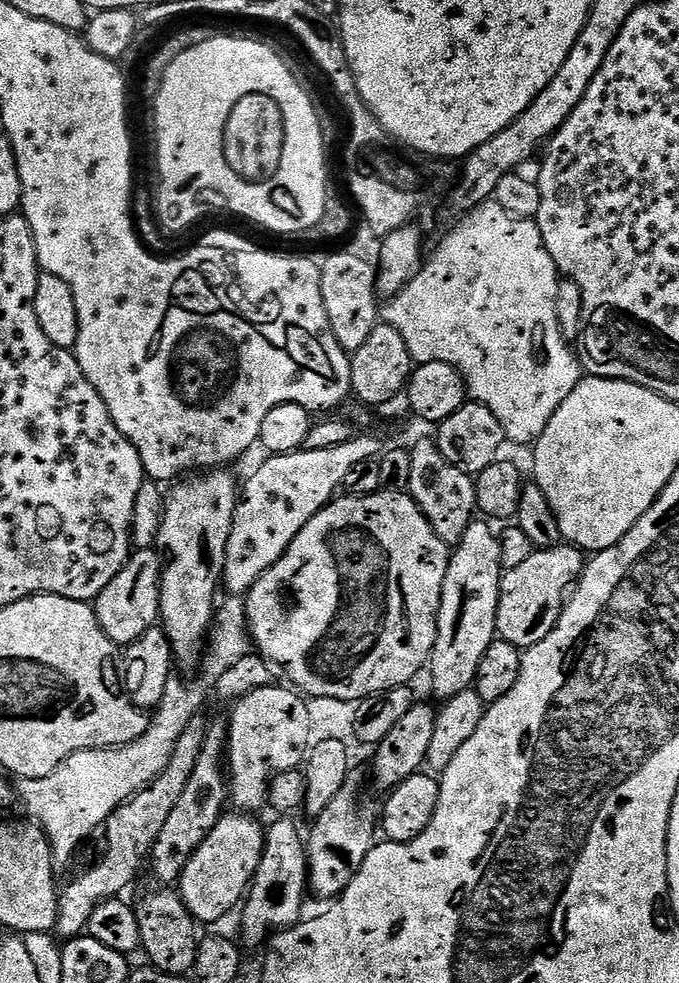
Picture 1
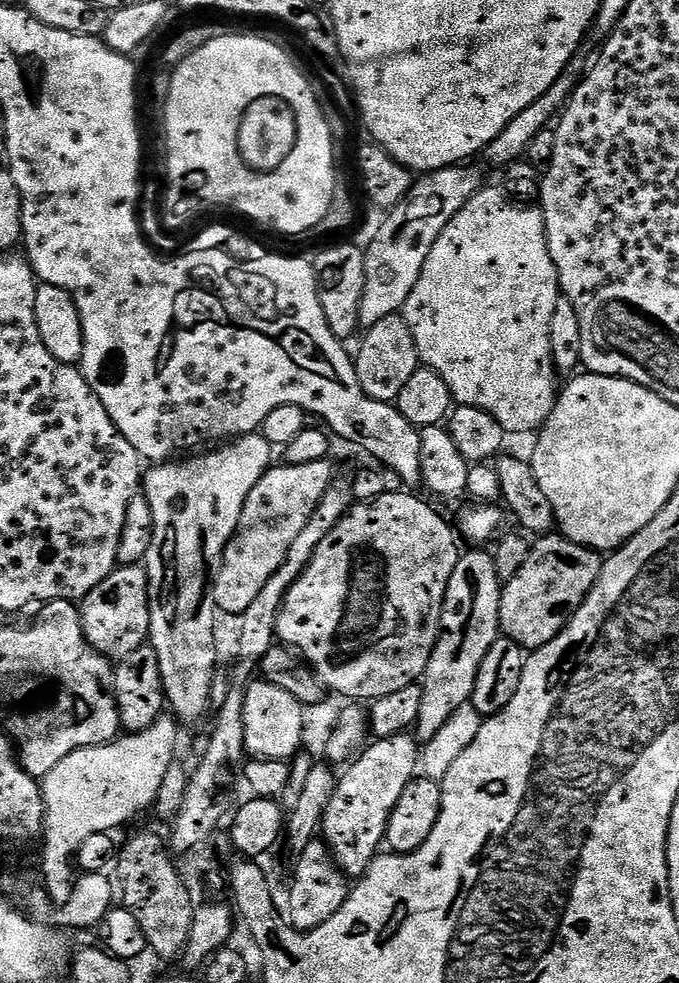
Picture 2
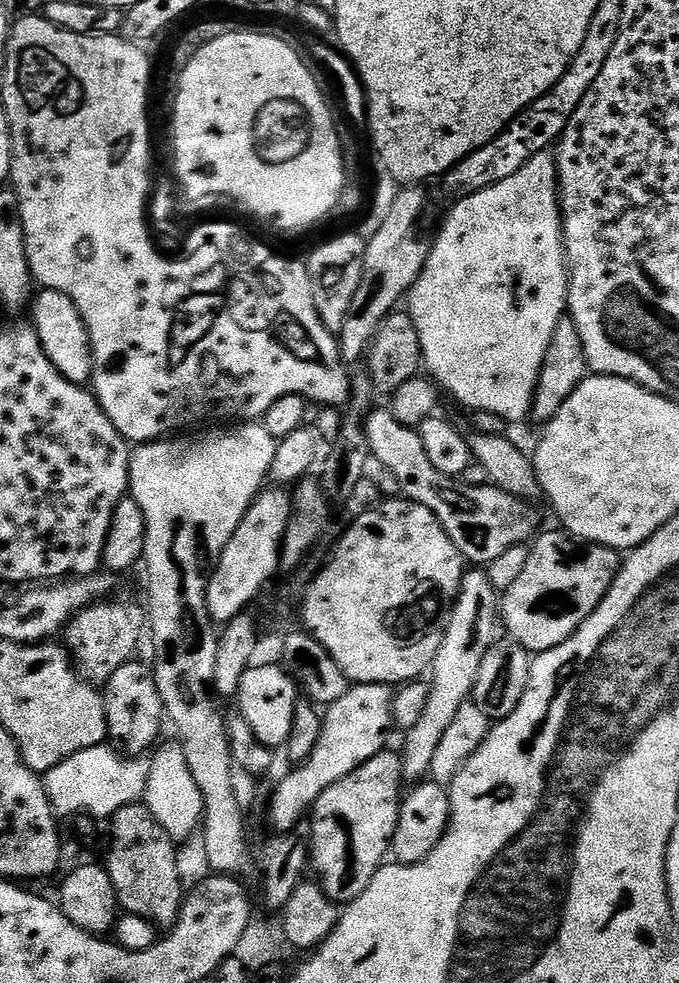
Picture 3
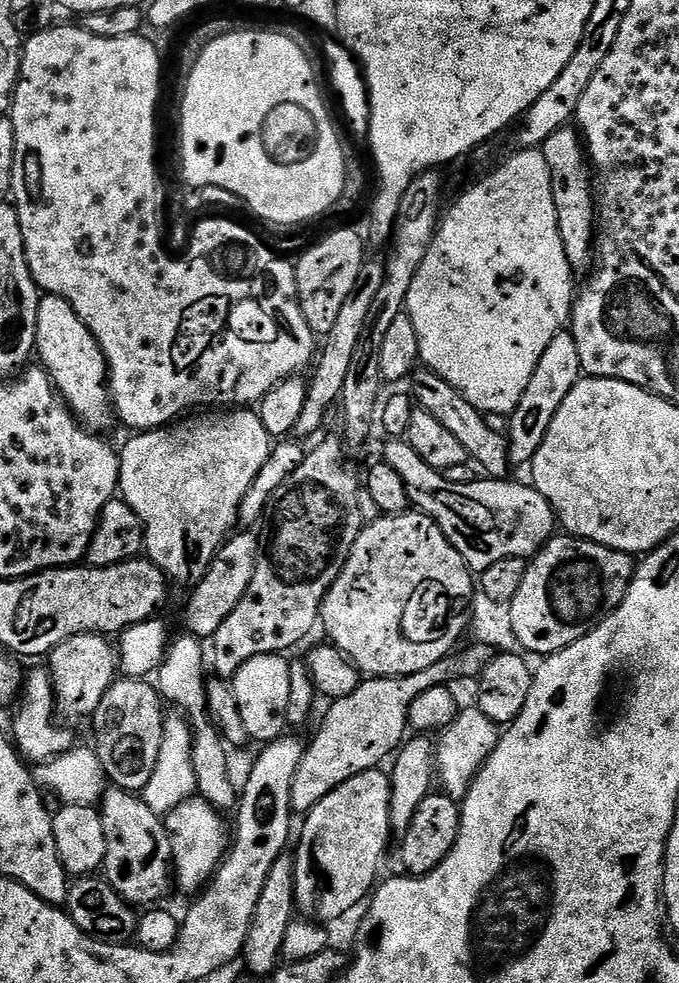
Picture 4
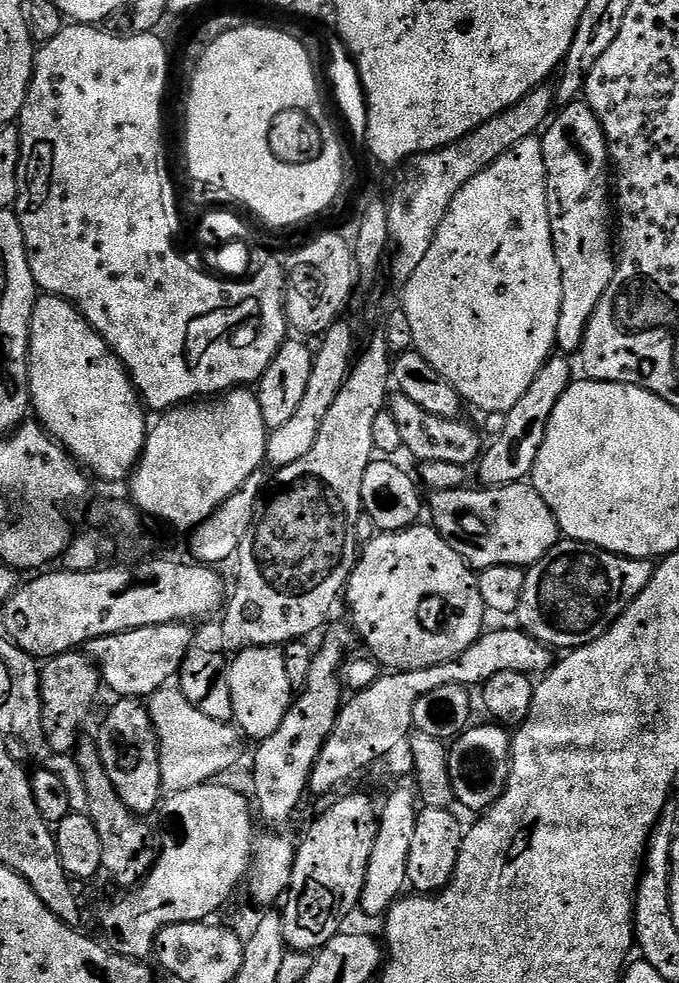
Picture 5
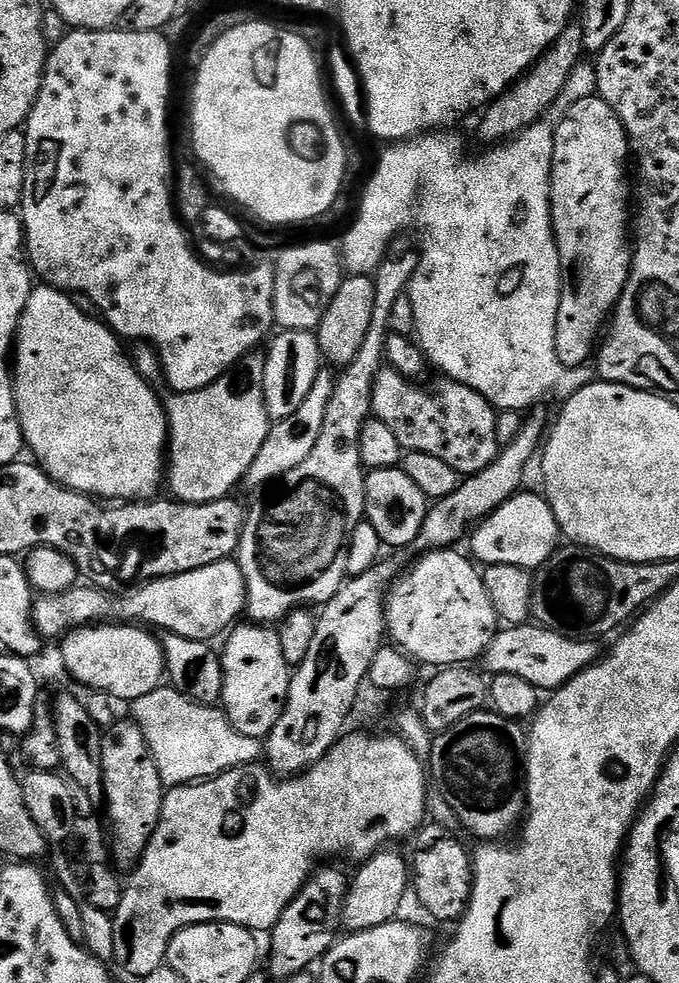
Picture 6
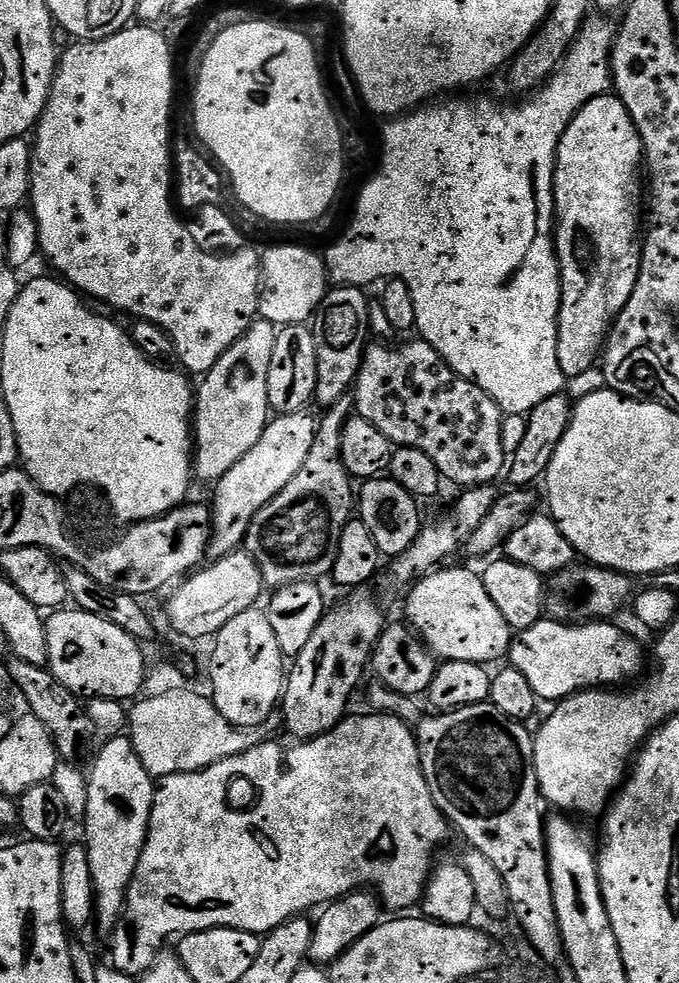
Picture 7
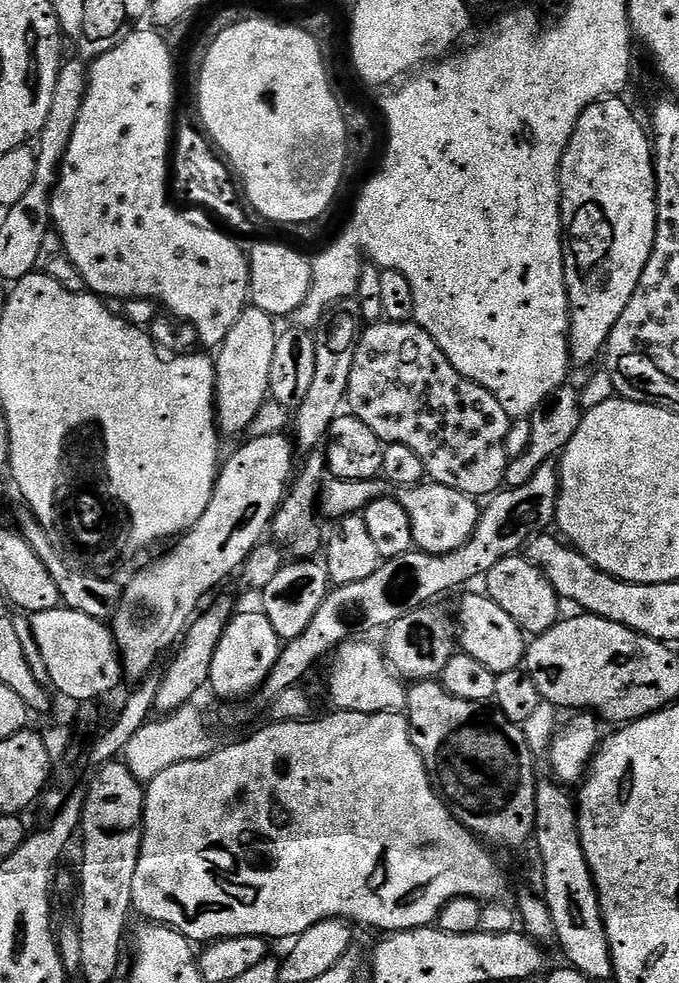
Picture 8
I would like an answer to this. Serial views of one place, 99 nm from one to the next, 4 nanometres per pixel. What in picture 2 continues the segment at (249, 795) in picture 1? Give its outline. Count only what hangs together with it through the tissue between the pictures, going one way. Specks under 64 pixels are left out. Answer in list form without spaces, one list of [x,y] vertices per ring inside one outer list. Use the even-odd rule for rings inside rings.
[[[262,678],[251,683],[245,694],[245,753],[258,760],[291,761],[304,743],[304,707],[282,686],[267,684]]]

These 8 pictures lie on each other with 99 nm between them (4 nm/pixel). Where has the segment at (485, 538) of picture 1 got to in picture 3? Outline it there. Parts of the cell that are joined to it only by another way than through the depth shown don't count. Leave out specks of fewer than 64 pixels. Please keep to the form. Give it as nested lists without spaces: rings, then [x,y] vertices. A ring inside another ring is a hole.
[[[465,571],[460,592],[448,614],[448,625],[444,627],[442,646],[438,646],[438,654],[432,659],[432,680],[428,684],[430,698],[426,702],[426,710],[422,710],[422,718],[418,718],[418,723],[402,736],[404,752],[399,753],[399,758],[400,771],[405,781],[420,782],[431,773],[442,734],[446,734],[450,722],[454,722],[458,710],[469,703],[478,678],[478,666],[482,666],[486,650],[497,639],[496,628],[498,632],[498,593],[494,586],[490,586],[487,571]]]

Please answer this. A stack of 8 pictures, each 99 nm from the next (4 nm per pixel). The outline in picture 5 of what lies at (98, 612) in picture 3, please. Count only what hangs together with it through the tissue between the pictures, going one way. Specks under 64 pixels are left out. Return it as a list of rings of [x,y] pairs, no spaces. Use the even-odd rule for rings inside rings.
[[[73,650],[47,657],[39,671],[42,727],[45,730],[47,747],[57,756],[75,753],[80,723],[87,718],[96,695],[102,689],[100,670],[93,664],[91,656],[83,651]]]

